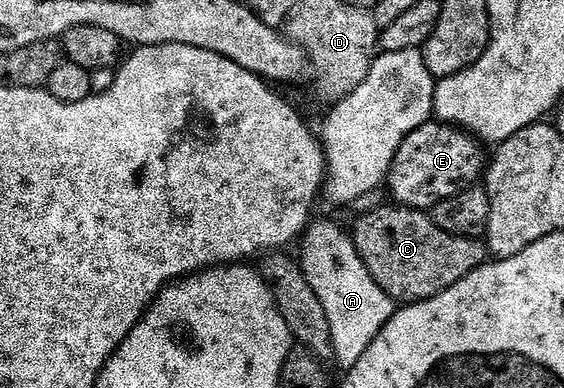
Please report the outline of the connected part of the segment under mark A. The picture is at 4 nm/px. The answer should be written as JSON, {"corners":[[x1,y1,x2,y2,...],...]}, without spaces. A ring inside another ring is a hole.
{"corners":[[318,220,302,237,301,267,309,286,313,286,313,294,321,298,321,306,329,318,334,359,339,359,343,370,350,370,390,322,391,315,397,311,397,304,387,289,375,281,367,263,360,258,352,233,342,232,331,220]]}

